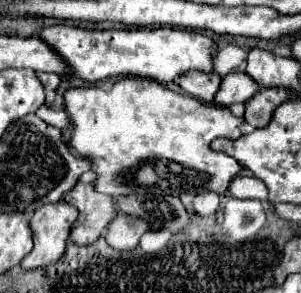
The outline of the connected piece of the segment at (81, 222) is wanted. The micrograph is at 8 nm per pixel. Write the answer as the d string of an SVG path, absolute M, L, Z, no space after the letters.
M76 183L64 201L74 205L80 213L70 229L70 241L76 245L90 245L96 241L104 233L110 219L116 215L112 197L96 193L94 185Z

